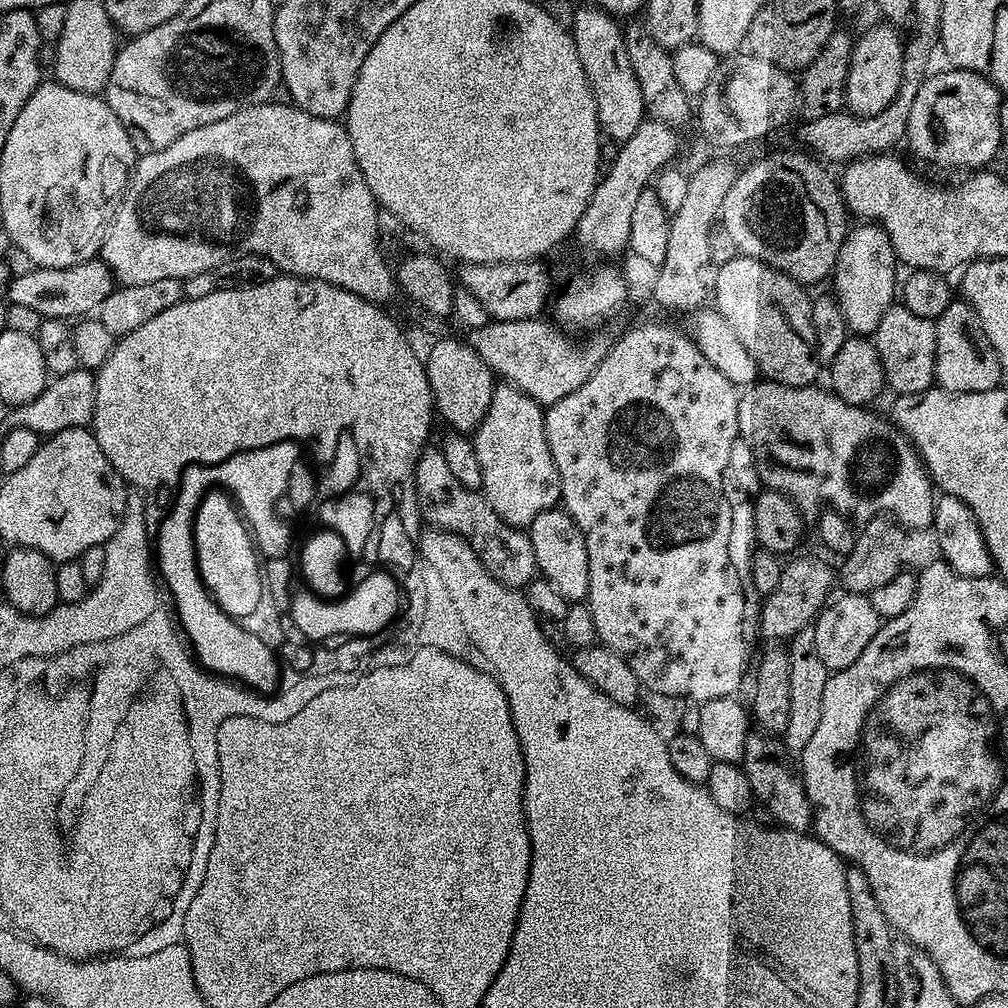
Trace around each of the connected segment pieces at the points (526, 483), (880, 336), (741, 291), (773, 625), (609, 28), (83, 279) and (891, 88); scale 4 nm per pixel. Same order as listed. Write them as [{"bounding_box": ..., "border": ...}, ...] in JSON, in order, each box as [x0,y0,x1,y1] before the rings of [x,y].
[{"bounding_box":[471,383,560,529],"border":[[[497,383],[492,389],[486,418],[471,437],[482,466],[482,495],[498,518],[512,528],[527,529],[546,510],[557,507],[560,479],[544,429],[545,409],[513,384]]]},{"bounding_box":[874,303,936,396],"border":[[[893,303],[886,314],[882,314],[882,322],[878,322],[874,343],[882,362],[884,383],[889,389],[893,388],[893,393],[905,396],[933,387],[936,375],[936,326],[933,321],[918,318],[918,314],[906,310],[903,303]]]},{"bounding_box":[714,255,822,388],"border":[[[737,255],[730,262],[719,265],[716,271],[716,300],[714,307],[730,322],[737,337],[746,346],[747,353],[756,363],[757,373],[761,377],[791,388],[806,388],[817,383],[816,375],[822,371],[820,359],[816,357],[816,339],[812,321],[812,300],[805,289],[790,276],[763,264],[749,256]]]},{"bounding_box":[758,555,834,642],"border":[[[797,555],[795,558],[792,558],[792,559],[797,558],[797,560],[792,560],[789,562],[789,564],[787,561],[787,563],[783,565],[782,578],[778,582],[778,590],[774,590],[772,593],[770,593],[769,596],[766,597],[766,599],[760,605],[760,626],[759,626],[758,632],[759,632],[759,635],[763,637],[763,639],[765,636],[765,638],[768,639],[768,642],[787,641],[789,638],[796,636],[801,630],[803,630],[803,628],[809,627],[809,625],[811,625],[813,621],[815,621],[816,617],[820,615],[820,609],[825,607],[826,601],[829,599],[828,591],[830,591],[832,588],[832,578],[834,582],[834,568],[831,568],[831,566],[828,565],[826,561],[819,560],[819,558],[816,556],[800,556],[800,557],[799,556],[800,555]]]},{"bounding_box":[570,6,646,142],"border":[[[580,6],[572,15],[570,31],[592,91],[601,133],[615,142],[628,140],[630,134],[634,134],[634,130],[638,130],[638,126],[646,119],[646,113],[642,90],[638,90],[638,78],[634,78],[630,58],[626,55],[623,27],[617,17],[602,8]]]},{"bounding_box":[6,258,114,321],"border":[[[97,258],[78,262],[78,266],[65,268],[29,267],[29,272],[20,272],[11,277],[6,289],[8,304],[27,306],[46,320],[75,321],[95,313],[106,302],[114,287],[112,271],[103,260]]]},{"bounding_box":[844,23,904,116],"border":[[[879,23],[866,29],[861,36],[857,35],[852,46],[844,102],[847,111],[857,116],[873,116],[886,110],[894,94],[898,94],[898,86],[902,82],[904,42],[901,33],[896,33],[891,23]]]}]

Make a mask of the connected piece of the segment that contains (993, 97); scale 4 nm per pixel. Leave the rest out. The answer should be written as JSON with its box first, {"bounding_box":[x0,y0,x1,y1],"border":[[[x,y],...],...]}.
{"bounding_box":[906,66,1001,169],"border":[[[951,66],[945,69],[925,76],[918,86],[918,95],[910,105],[906,145],[914,159],[936,168],[983,169],[991,165],[988,163],[1000,148],[1001,90],[981,72]]]}

